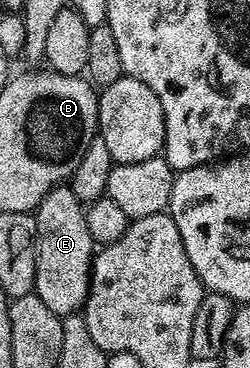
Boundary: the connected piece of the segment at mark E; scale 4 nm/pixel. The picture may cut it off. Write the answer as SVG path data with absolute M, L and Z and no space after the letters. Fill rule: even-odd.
M72 187L52 188L35 209L37 218L37 269L33 291L59 317L80 313L89 293L95 245L87 230L86 205L75 198Z

